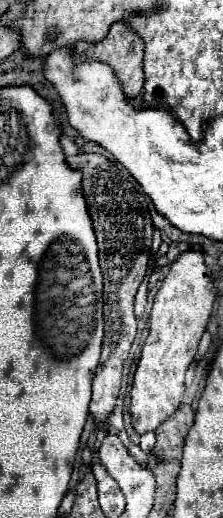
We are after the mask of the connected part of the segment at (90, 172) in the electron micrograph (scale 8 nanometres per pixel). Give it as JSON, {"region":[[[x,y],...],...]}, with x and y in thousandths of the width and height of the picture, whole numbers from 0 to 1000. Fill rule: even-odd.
{"region":[[[336,297],[300,301],[300,317],[327,328],[372,336],[372,378],[399,402],[399,417],[417,425],[435,471],[444,471],[444,510],[462,525],[462,614],[466,653],[462,680],[444,695],[444,710],[417,730],[417,768],[399,780],[399,795],[426,803],[435,819],[489,807],[534,745],[543,745],[543,714],[552,699],[578,683],[587,660],[614,641],[614,618],[596,606],[596,579],[614,556],[650,533],[650,517],[677,494],[677,452],[686,429],[659,405],[659,375],[623,367],[614,351],[525,309],[489,309],[462,297]]]}

